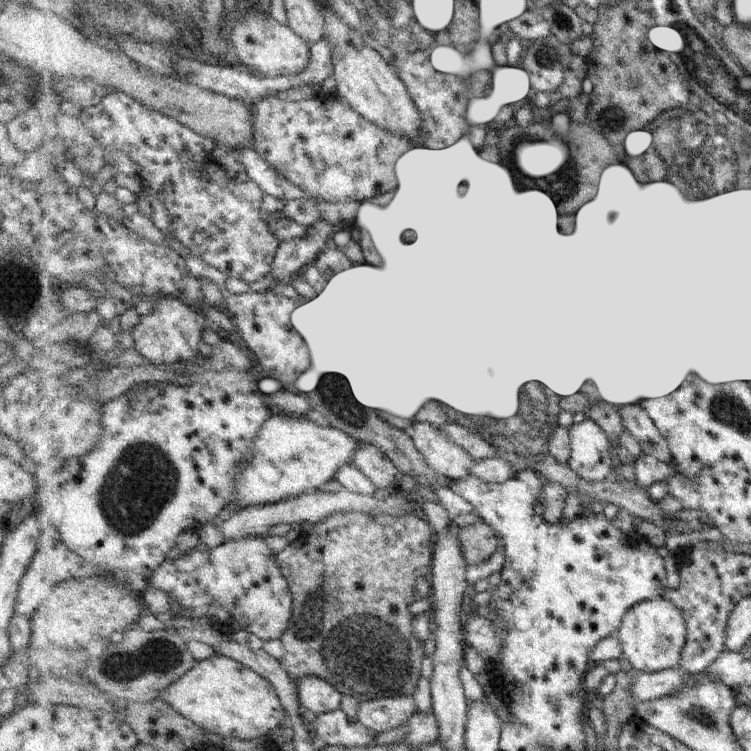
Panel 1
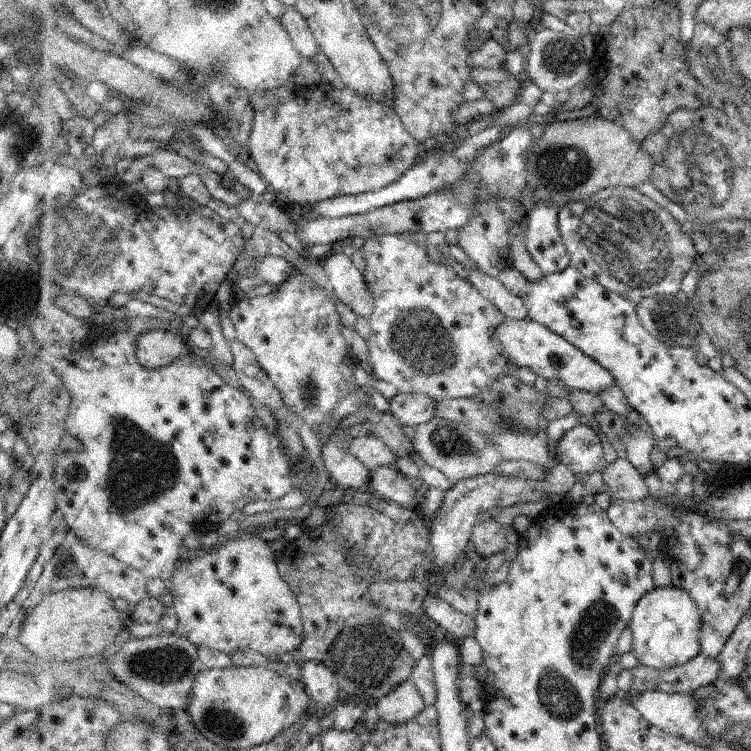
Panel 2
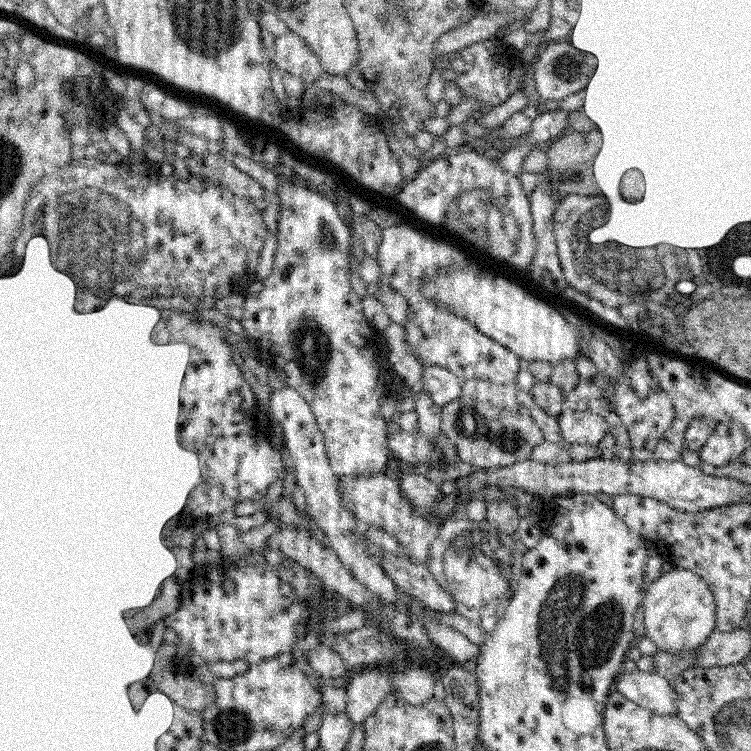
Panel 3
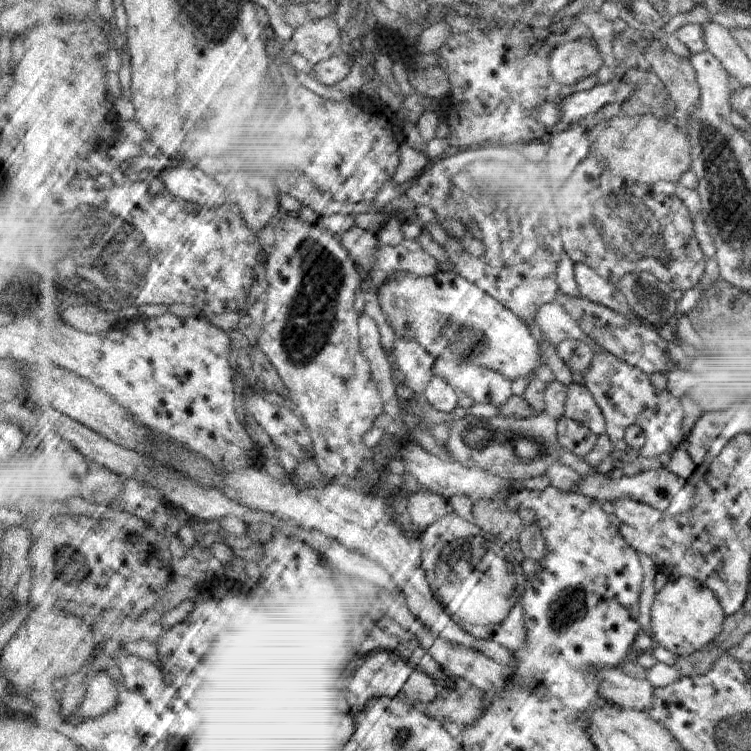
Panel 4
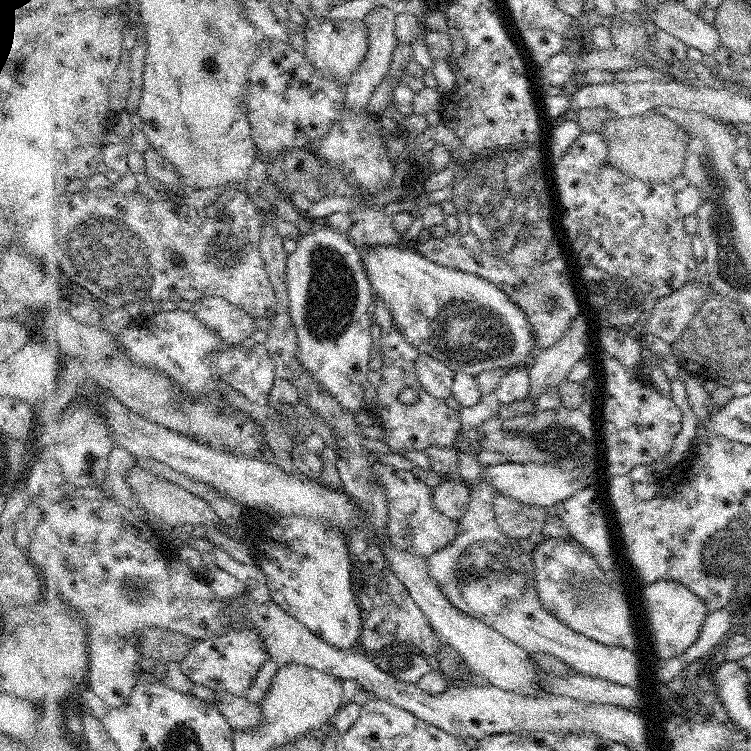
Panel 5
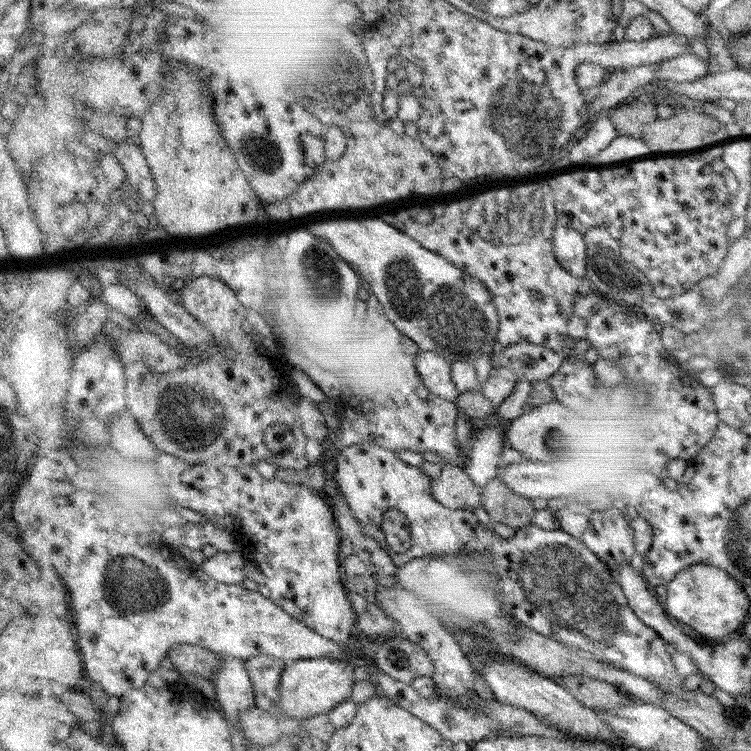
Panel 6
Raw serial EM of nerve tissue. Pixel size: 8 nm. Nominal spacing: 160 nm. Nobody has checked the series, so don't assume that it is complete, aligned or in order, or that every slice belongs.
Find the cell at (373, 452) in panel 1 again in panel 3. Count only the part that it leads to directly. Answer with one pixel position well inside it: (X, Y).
(422, 493)

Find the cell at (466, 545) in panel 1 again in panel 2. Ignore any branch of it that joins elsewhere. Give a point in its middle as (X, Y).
(489, 538)

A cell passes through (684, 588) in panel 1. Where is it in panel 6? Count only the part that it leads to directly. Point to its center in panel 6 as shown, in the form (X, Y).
(749, 504)

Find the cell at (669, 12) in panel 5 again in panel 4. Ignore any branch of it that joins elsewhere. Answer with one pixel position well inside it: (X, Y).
(721, 43)

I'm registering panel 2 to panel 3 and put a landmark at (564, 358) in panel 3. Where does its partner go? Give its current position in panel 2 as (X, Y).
(555, 377)

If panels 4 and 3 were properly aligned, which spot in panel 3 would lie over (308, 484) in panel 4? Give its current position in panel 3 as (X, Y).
(313, 474)

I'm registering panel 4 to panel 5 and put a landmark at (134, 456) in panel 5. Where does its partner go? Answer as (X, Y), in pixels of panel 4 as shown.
(129, 457)

